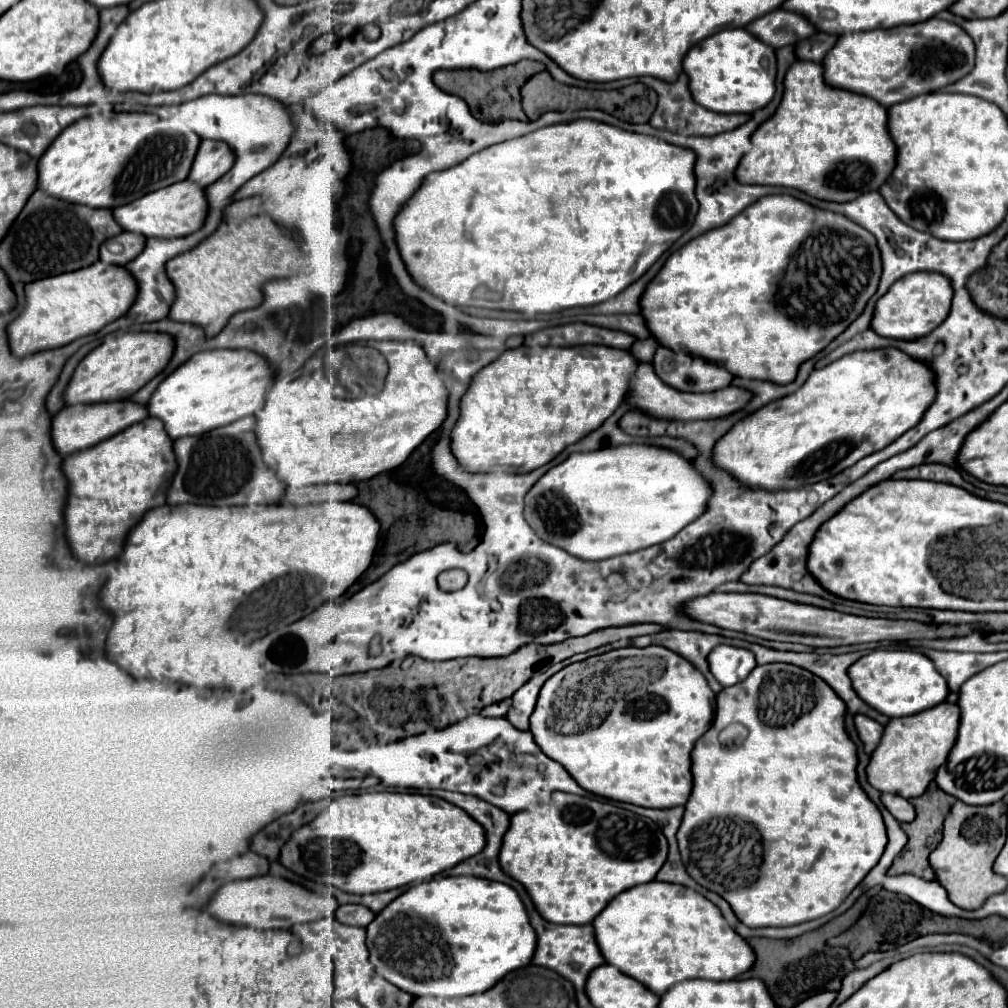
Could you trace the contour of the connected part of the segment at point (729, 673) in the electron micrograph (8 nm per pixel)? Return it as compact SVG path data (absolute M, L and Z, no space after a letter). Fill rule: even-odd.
M718 645L710 653L708 663L712 675L722 683L722 687L744 681L748 673L756 667L756 659L748 649L730 647L730 645Z

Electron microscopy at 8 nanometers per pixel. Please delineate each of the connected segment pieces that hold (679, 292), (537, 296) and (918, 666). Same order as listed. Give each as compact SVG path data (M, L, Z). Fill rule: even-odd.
M766 195L746 207L740 215L736 215L730 223L710 229L708 233L702 233L700 237L692 239L686 243L682 249L670 255L666 265L660 269L660 273L654 277L654 281L646 287L642 295L642 315L648 323L648 329L652 335L658 339L660 345L670 347L670 349L686 349L688 353L694 353L696 357L716 361L724 365L732 375L736 377L746 377L746 379L762 379L762 381L772 381L772 383L792 383L796 379L798 367L808 361L810 357L818 355L834 337L838 337L852 321L858 319L858 315L864 311L868 299L876 293L878 283L882 275L882 259L880 259L880 249L876 245L876 237L854 223L852 219L828 211L828 209L818 209L808 205L802 199L796 199L792 195Z
M578 119L570 123L550 125L534 133L528 133L524 137L516 137L500 145L488 147L484 151L478 151L476 155L468 157L464 163L452 169L430 173L424 179L422 187L404 205L404 209L398 213L394 221L400 255L414 281L450 305L510 309L510 311L522 311L530 315L556 313L570 307L596 305L616 297L636 279L640 279L662 257L662 253L692 227L698 213L698 201L694 195L694 187L696 187L694 163L696 163L694 151L666 143L654 135L630 133L614 125L606 125L592 119Z
M876 649L862 659L858 659L848 675L852 679L854 691L870 707L888 717L908 717L920 711L926 711L942 703L948 695L948 685L942 675L938 675L934 663L918 651L884 651Z

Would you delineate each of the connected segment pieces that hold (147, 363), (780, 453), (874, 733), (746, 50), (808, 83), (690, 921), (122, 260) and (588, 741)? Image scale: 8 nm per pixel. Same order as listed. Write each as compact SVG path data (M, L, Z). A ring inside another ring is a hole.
M124 333L108 339L78 363L72 381L64 391L64 401L66 405L74 405L128 399L170 363L172 353L174 339L166 333Z
M894 347L854 351L822 369L812 371L808 381L796 393L772 401L746 419L738 421L736 427L732 427L716 443L714 463L746 485L766 489L796 489L814 485L838 475L862 457L880 451L898 439L906 429L912 429L922 419L924 411L934 403L934 399L934 373L926 363Z
M856 715L854 721L856 721L856 729L858 729L858 735L860 735L862 743L864 743L866 753L874 753L874 749L880 743L884 727L878 721L874 721L874 719L866 717L866 715Z
M724 29L696 43L684 57L694 101L718 113L754 113L766 107L776 93L776 53L746 29Z
M796 61L786 73L782 103L778 111L754 131L748 153L742 157L738 165L738 177L746 179L748 175L748 183L792 187L818 199L842 203L882 187L890 173L894 171L894 167L896 167L896 143L892 141L888 131L888 109L884 105L878 105L878 101L866 95L830 87L824 81L822 63Z
M650 881L646 885L636 885L634 889L616 895L606 905L606 909L594 919L592 925L596 929L598 947L606 963L642 981L648 989L656 991L658 995L664 995L672 985L684 979L726 981L746 973L754 965L752 947L726 923L720 909L698 891L677 883Z
M124 231L102 243L100 261L126 265L130 263L130 259L134 259L134 255L140 255L142 247L146 247L146 239L142 239L142 235L126 235Z
M628 647L628 655L638 659L636 665L662 665L662 677L624 695L602 727L578 735L562 735L552 731L546 715L538 715L534 709L530 731L538 747L550 759L562 763L576 783L594 795L652 809L686 805L692 791L690 753L712 725L716 695L692 663L666 647Z

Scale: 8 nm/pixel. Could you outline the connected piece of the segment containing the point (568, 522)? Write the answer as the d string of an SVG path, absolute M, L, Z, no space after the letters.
M620 445L588 453L572 453L566 461L544 473L526 495L524 517L540 539L586 561L602 561L634 553L672 539L680 529L698 519L712 495L712 485L678 451L656 445Z

